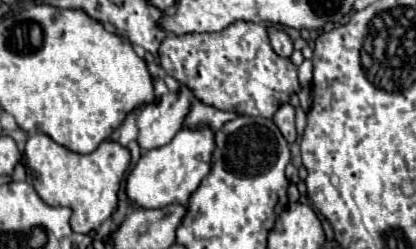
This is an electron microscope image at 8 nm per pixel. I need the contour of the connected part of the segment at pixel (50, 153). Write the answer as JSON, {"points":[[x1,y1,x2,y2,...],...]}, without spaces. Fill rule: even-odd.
{"points":[[36,133,32,135,28,141,26,141,26,149,24,149,24,157,34,173,34,179,32,179,32,185,36,189,36,193,42,197,42,201,46,201,46,205,50,207,70,207,72,209,72,219,70,219,70,225,76,233,90,233,90,231,96,231,108,217,112,217,112,213,116,211,118,207,118,189,120,189,120,183,124,179,124,173,130,165,130,151,128,147,122,147,120,143,116,141,102,141,100,147,88,155,80,155,80,153,74,153,62,145,58,145,56,141,52,141,48,135,44,133]]}

